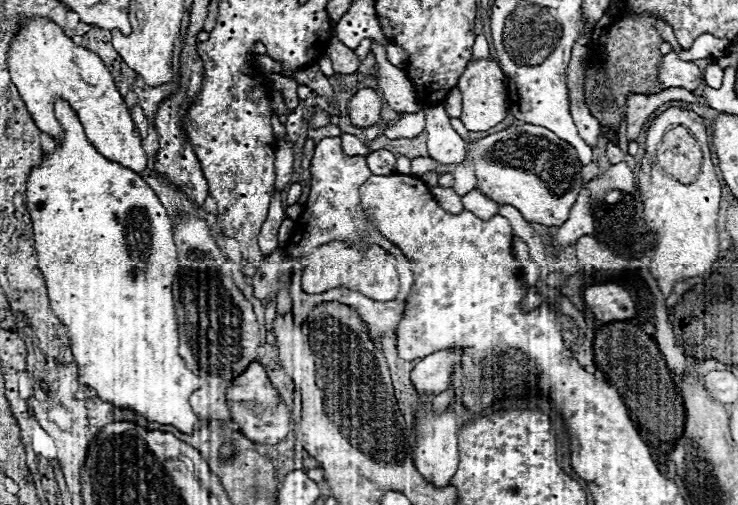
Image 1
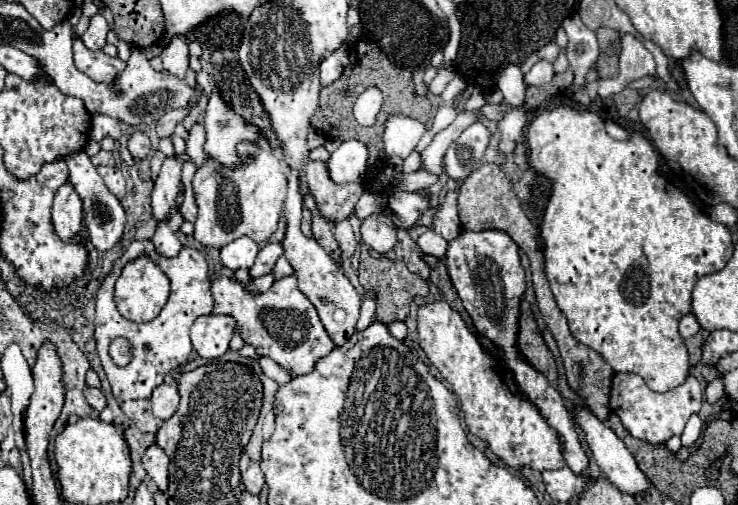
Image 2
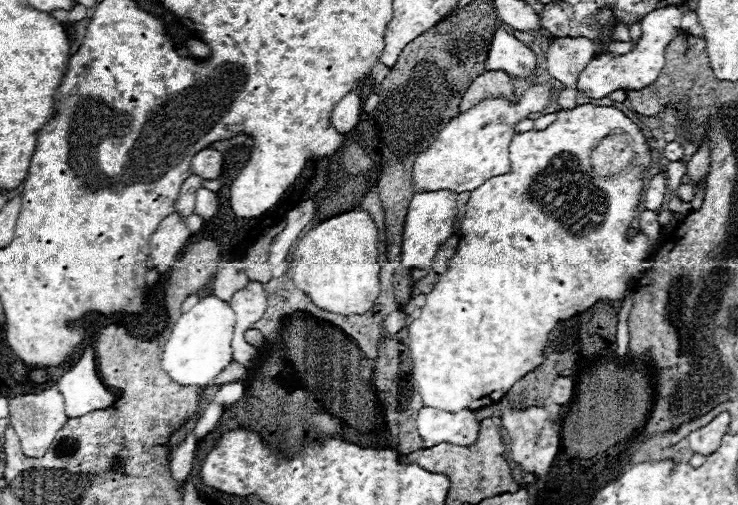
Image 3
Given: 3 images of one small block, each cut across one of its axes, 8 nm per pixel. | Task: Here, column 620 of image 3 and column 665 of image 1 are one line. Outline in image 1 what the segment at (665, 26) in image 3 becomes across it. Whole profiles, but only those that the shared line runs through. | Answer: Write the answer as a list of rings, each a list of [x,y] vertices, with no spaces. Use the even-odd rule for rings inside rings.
[[[671,50],[660,60],[658,81],[662,88],[686,88],[694,92],[702,84],[702,70],[692,62],[680,60]]]

